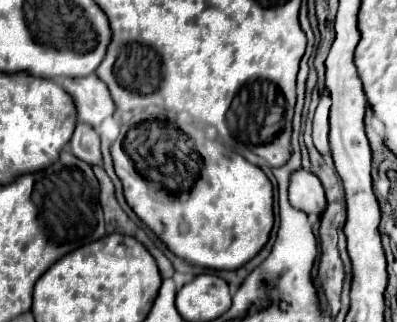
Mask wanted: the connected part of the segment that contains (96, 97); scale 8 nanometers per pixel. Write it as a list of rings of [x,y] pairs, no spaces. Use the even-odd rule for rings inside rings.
[[[92,73],[88,77],[66,77],[60,81],[60,85],[74,97],[74,103],[78,107],[78,121],[86,121],[92,127],[98,127],[106,117],[110,117],[114,113],[114,101],[110,99],[110,91],[106,85],[100,83],[96,73]]]

